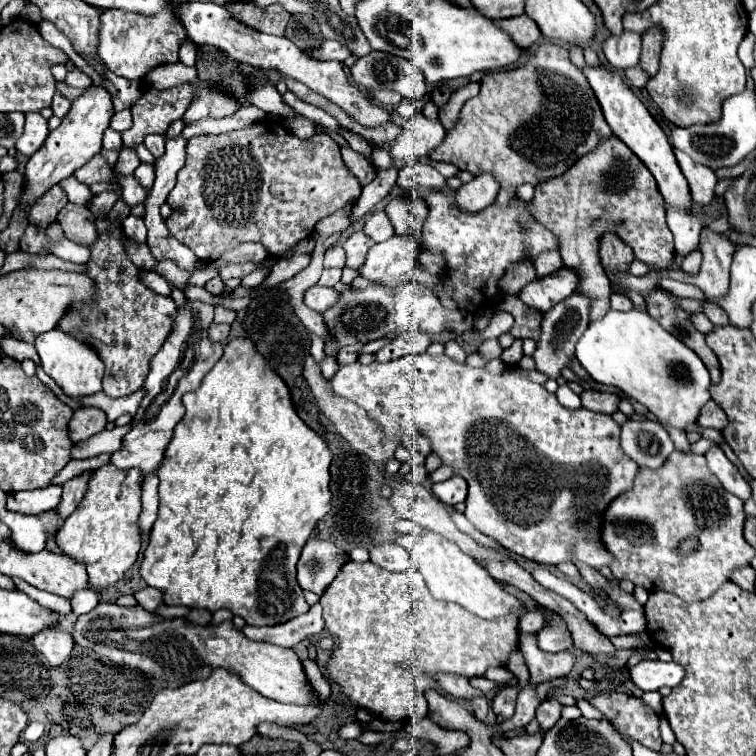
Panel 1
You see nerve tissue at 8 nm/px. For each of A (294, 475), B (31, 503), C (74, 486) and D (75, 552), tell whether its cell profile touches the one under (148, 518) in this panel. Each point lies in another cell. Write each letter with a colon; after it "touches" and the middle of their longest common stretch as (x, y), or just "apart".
A: touches (159, 502)
B: apart
C: apart
D: touches (141, 507)

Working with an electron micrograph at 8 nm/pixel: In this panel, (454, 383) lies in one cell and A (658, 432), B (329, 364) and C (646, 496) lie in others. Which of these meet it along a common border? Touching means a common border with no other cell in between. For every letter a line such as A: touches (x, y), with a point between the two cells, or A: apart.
A: touches (623, 451)
B: touches (335, 372)
C: touches (603, 517)

